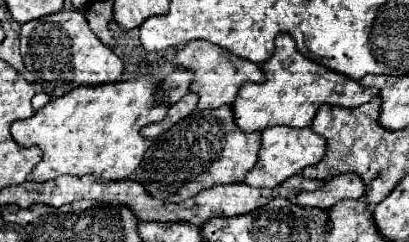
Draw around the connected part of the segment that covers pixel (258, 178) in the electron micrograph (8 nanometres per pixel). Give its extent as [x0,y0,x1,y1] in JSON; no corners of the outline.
[245,126,325,188]

